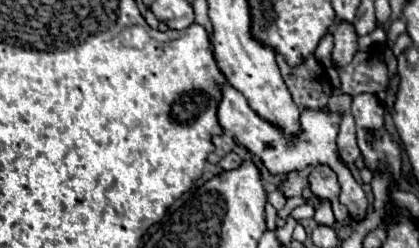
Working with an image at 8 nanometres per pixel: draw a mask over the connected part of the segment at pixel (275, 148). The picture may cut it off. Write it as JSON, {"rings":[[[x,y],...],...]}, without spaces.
{"rings":[[[224,82],[220,86],[222,90],[222,100],[218,104],[218,122],[220,126],[230,132],[238,144],[246,146],[252,154],[256,154],[264,166],[272,172],[272,174],[286,174],[290,170],[302,170],[308,164],[328,164],[340,180],[342,192],[340,192],[340,204],[344,204],[348,208],[348,214],[354,220],[364,220],[366,212],[368,212],[368,202],[364,196],[364,190],[360,188],[360,184],[352,178],[350,170],[338,160],[338,150],[336,150],[336,134],[338,134],[338,124],[340,124],[340,116],[338,114],[326,114],[322,110],[302,110],[300,116],[300,124],[302,124],[302,136],[298,136],[294,142],[290,142],[276,126],[264,122],[246,102],[244,94],[240,94],[238,90],[234,90],[234,86],[230,86],[228,82]]]}

